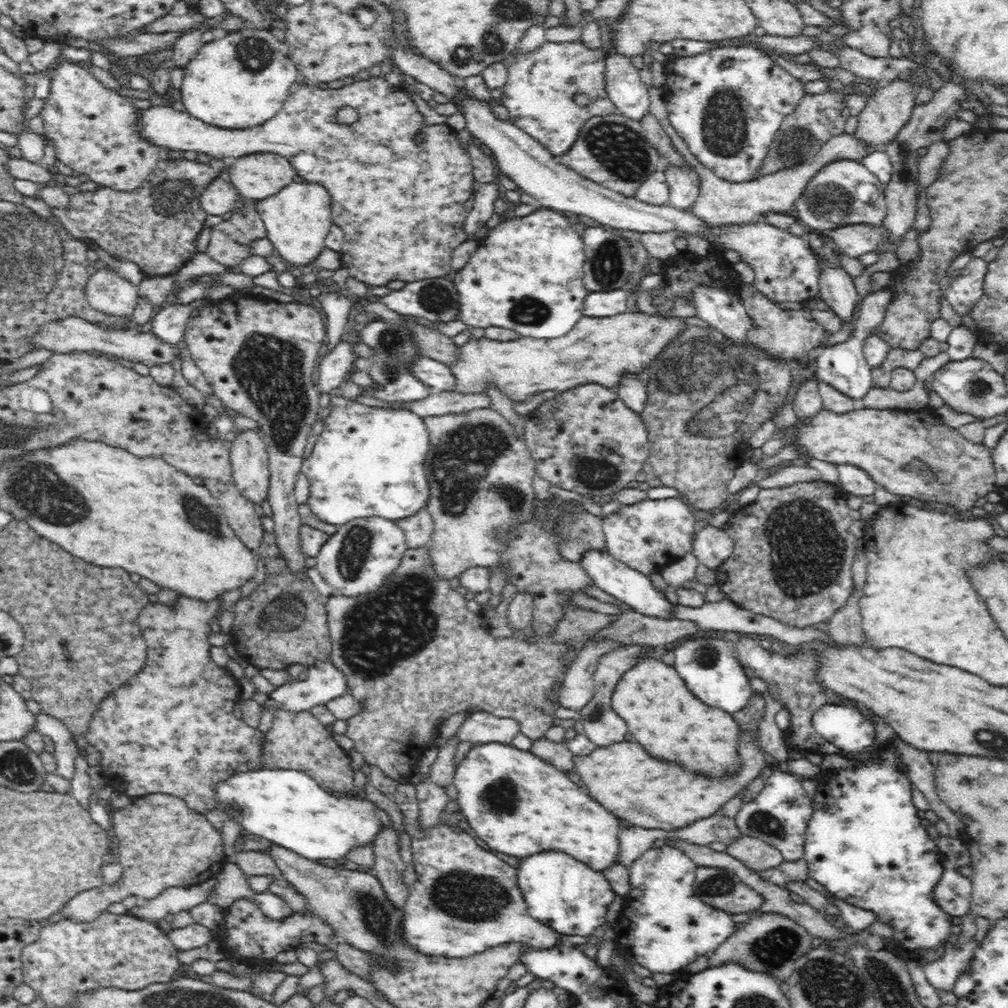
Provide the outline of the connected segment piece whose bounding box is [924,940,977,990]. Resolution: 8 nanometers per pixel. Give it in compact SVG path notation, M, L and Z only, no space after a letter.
M970 940L960 950L947 948L940 960L927 962L924 974L928 982L940 989L952 990L955 978L965 971L976 945L975 940Z

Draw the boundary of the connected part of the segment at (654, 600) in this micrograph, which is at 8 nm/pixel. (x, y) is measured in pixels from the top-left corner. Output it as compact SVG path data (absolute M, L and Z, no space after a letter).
M589 548L582 552L579 563L585 569L585 573L590 576L592 582L604 592L616 597L624 603L624 608L638 612L640 615L652 616L655 619L670 620L671 609L674 607L667 602L664 593L655 590L650 578L644 573L640 573L627 564L611 556L604 549Z

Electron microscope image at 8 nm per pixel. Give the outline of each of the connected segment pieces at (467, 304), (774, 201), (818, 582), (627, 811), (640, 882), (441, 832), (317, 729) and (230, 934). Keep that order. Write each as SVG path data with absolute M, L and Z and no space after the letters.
M541 207L524 217L507 217L501 223L491 228L488 231L488 236L478 241L479 245L476 248L476 252L470 256L463 268L455 273L453 281L456 283L456 287L458 287L458 319L464 322L464 324L468 324L469 327L488 328L489 326L500 326L514 330L520 333L522 337L534 337L535 339L554 339L572 330L576 326L577 320L584 315L584 300L586 293L589 291L583 281L583 264L585 263L583 238L580 238L576 233L572 222L573 220L569 215L564 218L564 214Z
M649 86L647 88L648 100L651 102L649 113L652 114L662 124L662 128L670 138L671 144L676 148L676 152L680 154L683 160L690 164L700 175L702 183L699 186L700 192L698 198L683 211L693 213L706 228L722 228L730 224L748 224L756 218L761 218L770 213L785 213L792 208L795 200L802 194L804 187L812 176L826 164L837 160L856 160L862 154L866 154L866 150L872 152L874 149L862 145L860 141L856 141L851 134L840 134L826 142L819 151L807 159L803 159L800 163L784 168L772 174L766 174L753 182L730 183L716 177L692 154L688 145L682 140L682 137L670 124L668 119L668 110L663 97L663 89Z
M815 480L812 482L799 482L798 484L792 484L792 486L786 486L784 488L768 488L760 489L758 496L754 502L746 506L742 506L729 518L728 522L724 525L730 538L734 539L733 553L715 570L714 581L719 585L722 592L726 595L729 601L736 603L738 607L745 610L750 610L755 614L762 614L763 616L770 616L783 624L789 626L798 626L804 628L804 626L810 626L814 622L820 622L820 620L826 620L832 618L830 616L812 616L812 614L832 614L836 608L840 609L846 603L846 600L850 598L852 594L853 578L852 571L854 562L854 554L842 554L846 548L850 548L850 544L846 544L846 540L842 540L842 537L838 536L836 528L834 528L834 522L832 522L832 514L834 510L840 510L840 504L844 504L844 500L847 499L848 493L842 491L836 485L827 483L822 480Z
M741 732L737 758L742 760L742 768L738 768L738 776L714 776L714 780L710 780L710 776L698 776L698 772L692 772L690 768L678 768L678 764L654 760L638 742L626 741L596 748L588 756L574 756L574 768L590 796L631 825L663 831L680 830L717 814L766 767L766 756L757 732Z
M668 845L653 846L643 852L629 869L630 896L624 906L623 914L614 922L615 938L618 948L634 958L636 964L644 966L653 973L670 974L674 970L684 969L702 954L710 954L732 934L732 920L726 912L706 904L694 894L694 871L697 865L681 849Z
M399 782L395 792L389 797L402 813L403 830L410 837L411 865L416 873L416 881L409 889L402 909L401 938L407 946L424 956L464 958L510 942L522 943L527 950L542 950L560 945L558 937L562 934L529 915L517 887L516 868L502 862L492 851L480 847L469 832L456 825L444 824L439 820L429 827L420 825L419 802L414 783Z
M310 711L274 712L272 729L265 734L262 748L262 766L268 769L294 769L304 772L326 788L328 792L352 792L352 770L346 754L330 738L329 730Z
M239 898L228 905L224 910L224 936L226 936L226 944L228 950L230 950L230 956L242 956L242 958L248 958L248 960L256 960L256 964L262 964L264 958L274 958L278 952L283 950L292 950L293 947L299 947L301 944L307 944L316 946L319 948L327 948L334 946L334 940L336 940L336 934L334 928L330 927L330 924L326 923L322 917L316 915L310 911L310 908L303 911L292 911L288 916L281 919L273 919L266 916L259 908L258 905L248 898Z

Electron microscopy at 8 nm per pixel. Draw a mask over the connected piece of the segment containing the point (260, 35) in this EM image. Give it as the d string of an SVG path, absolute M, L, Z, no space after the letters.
M246 26L230 31L218 40L212 39L203 43L196 54L191 56L183 71L184 77L179 89L184 110L203 122L226 129L252 128L266 123L278 114L278 110L287 100L290 87L300 80L300 74L289 57L289 48L285 41L276 39L266 28L254 29Z

